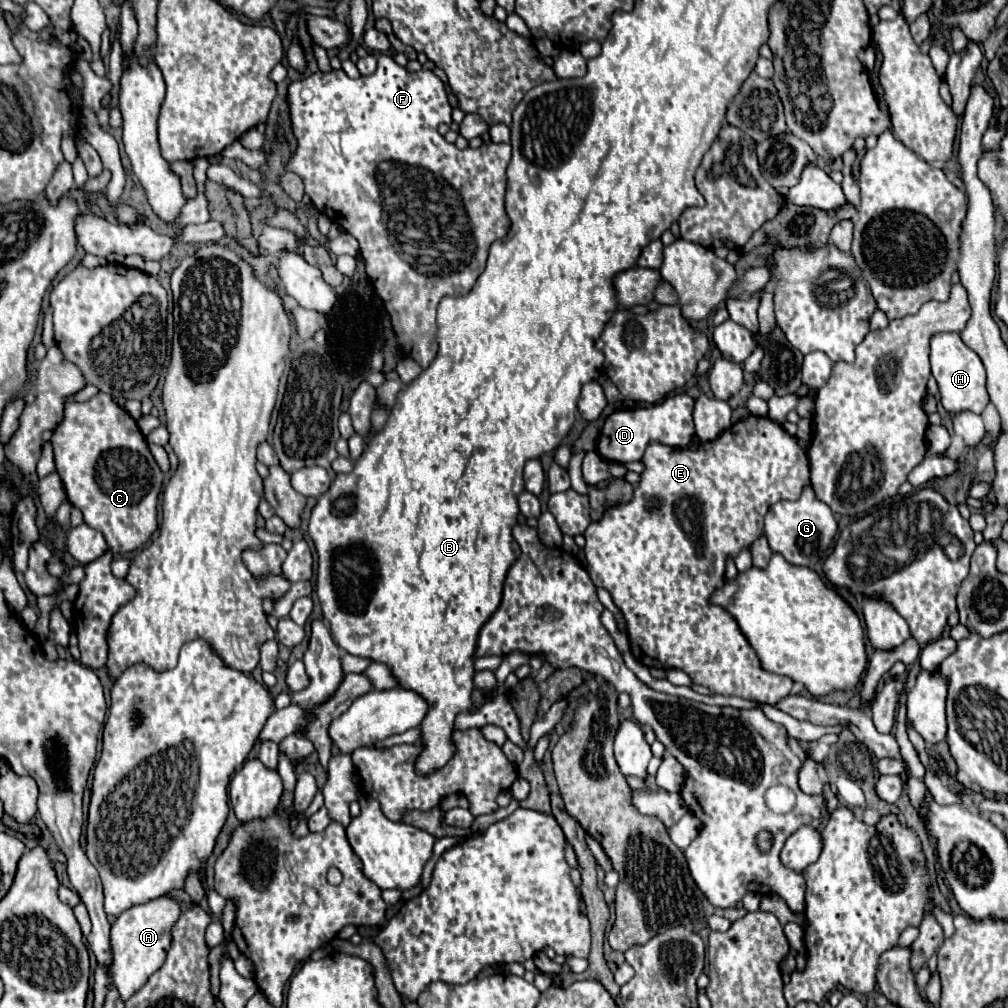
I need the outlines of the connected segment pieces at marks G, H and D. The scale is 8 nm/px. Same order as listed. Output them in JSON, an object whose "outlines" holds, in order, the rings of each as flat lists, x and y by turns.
{"outlines":[[[812,486,804,488,802,496,794,502,776,502,764,518,764,532,768,538,770,550,776,554,782,554,790,564,796,564,796,566,814,566,816,562,824,560,836,536,836,530,838,530,838,524,832,510,814,496]],[[936,334,936,336,932,336,930,364,932,364,932,376,936,378,938,388,940,388,940,402,950,414,958,414,964,410,970,410,974,414,984,412,984,408,988,404,984,364,978,358,978,354,962,342,960,334]],[[678,392,654,406,644,406,644,408,634,408,634,410,616,410,612,412,612,416,606,418,602,426,596,450,608,462,626,464,626,462,640,460,650,440,660,440,672,446,686,446,694,434,692,408,694,408,694,400,688,394]]]}

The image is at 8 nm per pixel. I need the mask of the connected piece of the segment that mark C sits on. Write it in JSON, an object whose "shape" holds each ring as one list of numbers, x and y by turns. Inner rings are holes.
{"shape":[[100,392,88,402,68,402,64,406,64,418,52,434,52,444,56,472,64,484,68,502,82,510,84,522,104,534,114,554,128,554,142,548,158,528,158,494,162,490,164,474,150,454,136,420,130,418,130,414,118,406,112,396]]}

